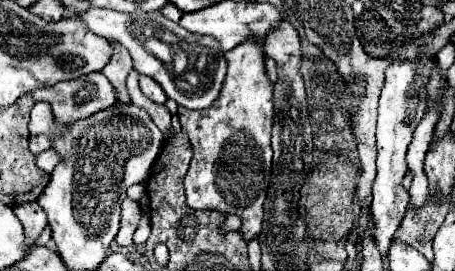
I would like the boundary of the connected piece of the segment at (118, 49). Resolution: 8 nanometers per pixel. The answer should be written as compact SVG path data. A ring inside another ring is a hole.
M111 41L111 47L113 47L113 55L111 55L109 63L105 65L103 73L113 83L113 87L119 91L117 103L129 103L129 95L125 89L125 77L133 69L133 59L129 59L129 51L125 51L125 47L121 47L121 43Z

